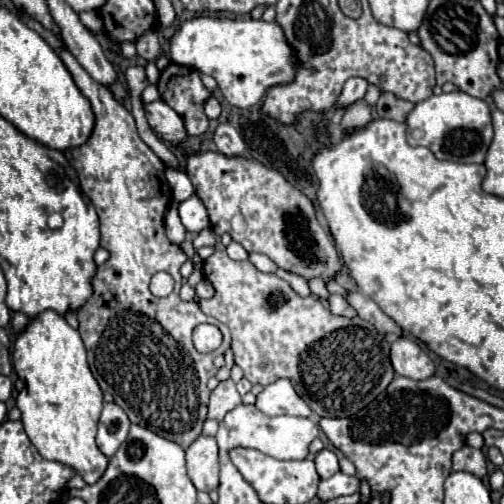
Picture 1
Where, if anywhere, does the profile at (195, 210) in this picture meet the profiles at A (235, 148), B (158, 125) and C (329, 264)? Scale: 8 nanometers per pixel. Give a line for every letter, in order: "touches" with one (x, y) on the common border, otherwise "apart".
A: apart
B: apart
C: touches (205, 208)

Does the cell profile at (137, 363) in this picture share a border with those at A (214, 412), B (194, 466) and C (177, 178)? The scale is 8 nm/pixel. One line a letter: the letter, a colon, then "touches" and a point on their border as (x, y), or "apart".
A: touches (207, 404)
B: touches (193, 441)
C: touches (168, 182)

